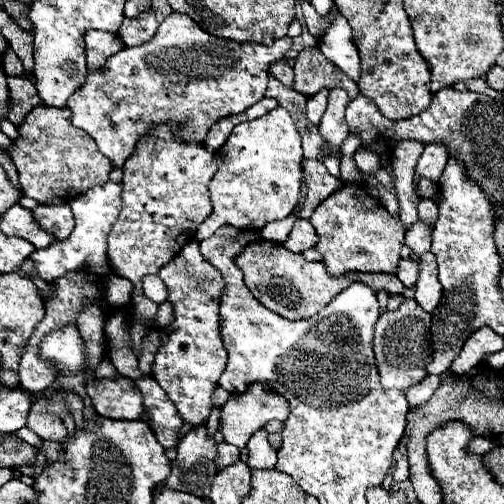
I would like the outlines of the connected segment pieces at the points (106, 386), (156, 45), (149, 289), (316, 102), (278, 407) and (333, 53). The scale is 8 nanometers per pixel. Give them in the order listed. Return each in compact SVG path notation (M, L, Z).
M124 376L116 380L98 380L96 386L88 386L88 396L96 412L110 420L136 420L144 410L140 390Z
M172 12L150 42L120 50L108 58L102 72L88 74L80 92L68 100L72 124L86 130L118 168L152 124L184 122L182 138L202 144L218 118L240 114L264 98L268 68L288 54L290 44L288 36L278 38L272 46L216 38L198 28L190 16Z
M148 274L142 278L144 282L144 294L154 300L156 304L162 304L168 300L168 290L166 290L166 284L160 280L158 274Z
M322 88L316 96L310 96L308 98L308 102L306 102L306 116L308 116L308 120L312 122L312 124L320 124L320 118L322 118L322 114L324 114L324 108L326 108L326 100L328 100L328 88Z
M254 384L252 388L248 388L248 392L232 394L230 400L222 406L220 430L228 444L234 444L242 450L242 448L246 448L246 442L258 428L262 428L270 420L286 420L288 412L290 412L290 404L284 396L280 396L278 392L272 392L272 388L268 384Z
M336 16L334 24L320 38L322 54L342 68L354 82L360 78L360 54L356 52L356 42L352 40L352 28L344 16Z

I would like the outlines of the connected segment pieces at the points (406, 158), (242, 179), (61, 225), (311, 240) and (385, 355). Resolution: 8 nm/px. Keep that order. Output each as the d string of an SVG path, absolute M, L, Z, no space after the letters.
M414 140L400 142L392 154L392 166L394 166L394 186L400 202L400 222L406 230L412 228L414 222L418 222L418 196L414 190L414 166L422 154L424 146Z
M276 106L262 118L238 124L226 144L214 154L218 172L210 182L212 214L196 230L196 240L212 238L224 224L240 230L262 230L272 220L284 220L300 198L302 148L292 116Z
M62 204L62 206L38 206L32 212L34 212L38 224L46 232L52 232L58 240L66 240L72 234L74 216L72 216L72 208L68 204Z
M298 218L294 222L294 228L292 228L288 240L284 242L284 248L292 250L292 252L302 252L302 250L312 248L316 242L318 242L318 236L316 236L314 226L310 224L310 220Z
M406 298L394 312L388 310L382 312L374 330L374 348L376 348L376 366L384 388L398 388L406 392L408 388L420 384L428 376L424 366L428 366L434 358L430 324L432 314L426 312L414 298Z

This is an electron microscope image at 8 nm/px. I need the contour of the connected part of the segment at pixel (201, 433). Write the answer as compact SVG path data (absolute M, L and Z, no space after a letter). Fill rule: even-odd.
M206 422L190 430L178 444L178 456L164 484L200 498L210 496L210 486L216 476L216 448L218 442L208 434Z

